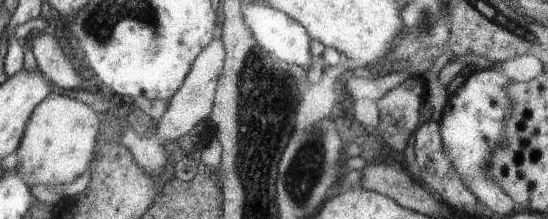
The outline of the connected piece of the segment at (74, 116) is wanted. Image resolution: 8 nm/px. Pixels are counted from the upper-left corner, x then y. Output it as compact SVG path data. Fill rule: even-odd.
M57 91L37 108L18 150L17 172L33 186L65 184L89 170L95 156L102 118L91 105Z

